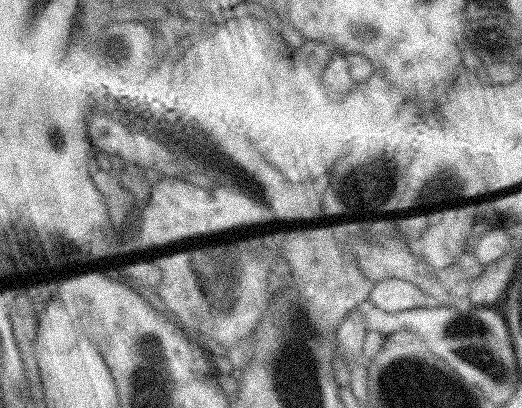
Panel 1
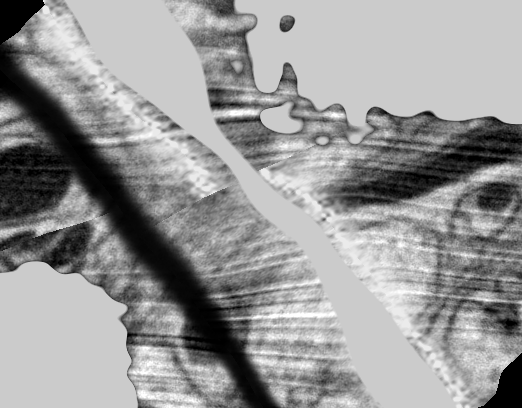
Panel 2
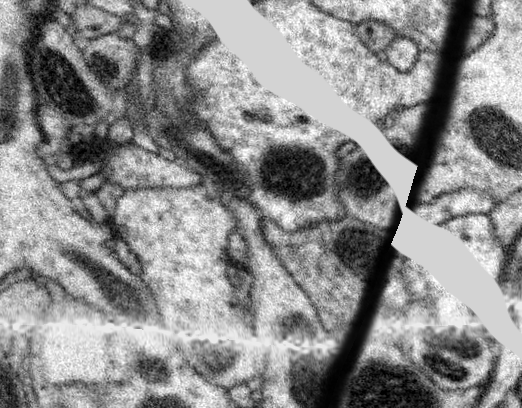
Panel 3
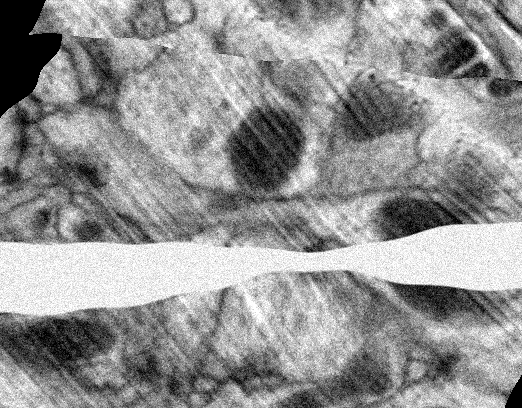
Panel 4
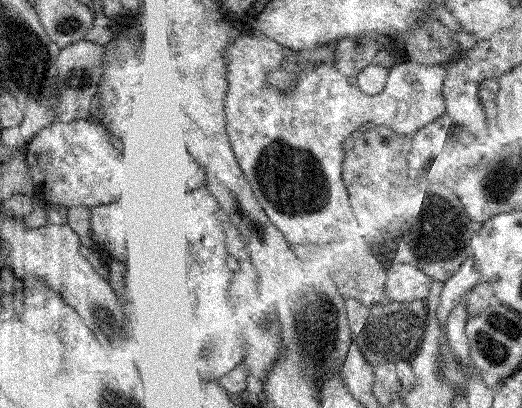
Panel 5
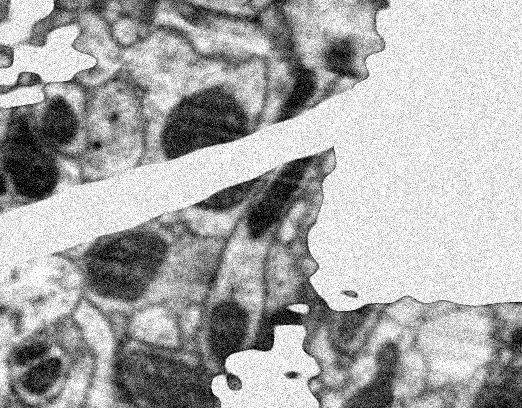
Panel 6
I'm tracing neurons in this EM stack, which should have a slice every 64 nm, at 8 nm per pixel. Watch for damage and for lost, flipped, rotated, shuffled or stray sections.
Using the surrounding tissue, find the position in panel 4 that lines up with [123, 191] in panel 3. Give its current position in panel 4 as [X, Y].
[204, 347]

